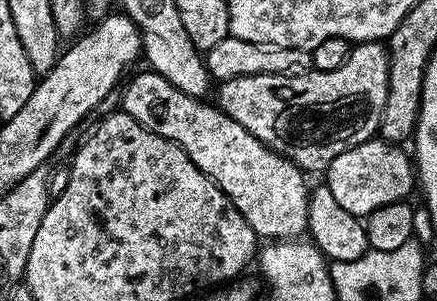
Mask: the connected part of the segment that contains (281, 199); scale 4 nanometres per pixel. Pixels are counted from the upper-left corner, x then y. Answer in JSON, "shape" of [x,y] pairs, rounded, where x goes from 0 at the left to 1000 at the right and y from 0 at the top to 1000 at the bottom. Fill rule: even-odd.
{"shape":[[[327,229],[320,249],[302,246],[288,266],[281,302],[281,342],[277,365],[304,402],[314,402],[332,429],[396,468],[428,512],[451,548],[451,561],[467,568],[490,608],[526,654],[533,681],[570,734],[570,748],[584,764],[586,784],[611,801],[645,801],[652,794],[684,794],[703,767],[703,724],[707,721],[707,631],[705,585],[670,535],[661,535],[650,515],[638,515],[625,495],[616,495],[579,442],[570,442],[542,402],[519,392],[513,369],[499,352],[474,336],[439,329],[435,316],[414,309],[378,256],[368,256],[357,236]]]}

